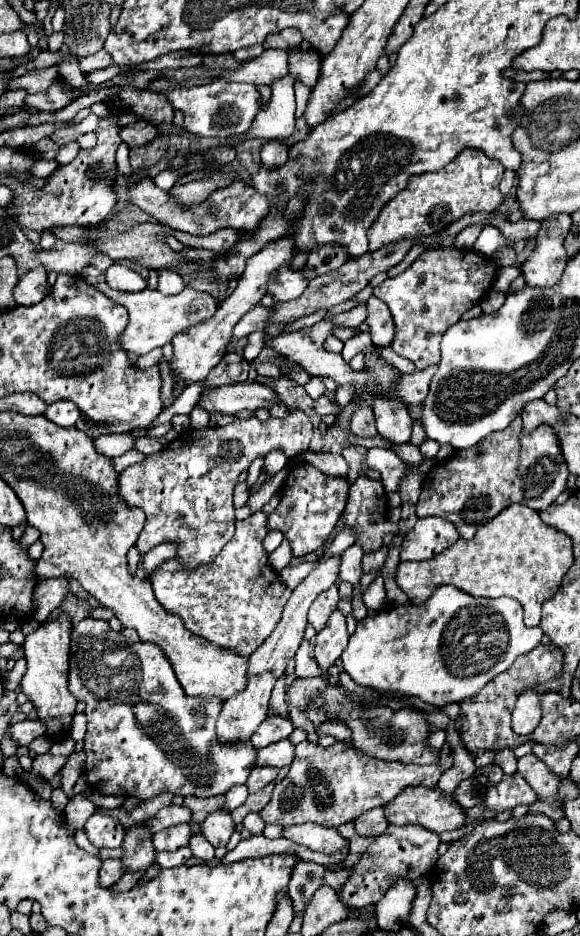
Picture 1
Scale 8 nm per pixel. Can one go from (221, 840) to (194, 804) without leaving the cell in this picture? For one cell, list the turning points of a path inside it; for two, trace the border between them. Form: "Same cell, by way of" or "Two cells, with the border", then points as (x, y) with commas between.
Two cells, with the border (196, 829), (199, 826), (201, 826), (201, 824), (203, 824), (203, 822), (209, 817), (209, 814), (212, 814), (217, 810), (223, 809)

